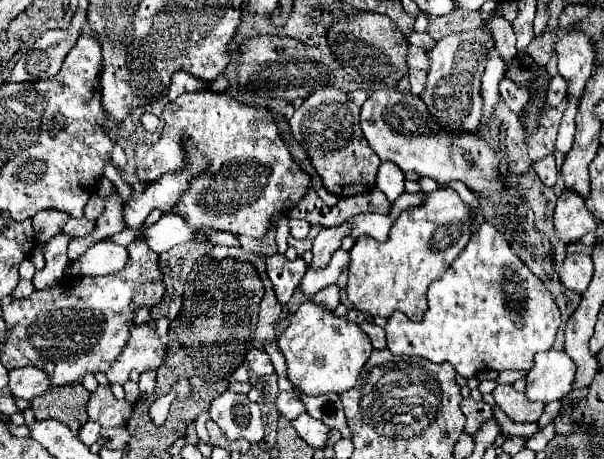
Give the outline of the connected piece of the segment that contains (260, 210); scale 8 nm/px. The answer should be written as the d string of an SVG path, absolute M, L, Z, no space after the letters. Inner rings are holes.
M210 89L184 93L164 107L160 141L136 147L138 179L152 183L160 179L160 175L184 167L186 155L182 133L192 137L196 147L200 147L210 161L210 167L192 179L190 189L172 209L194 229L214 227L260 239L272 225L274 211L292 209L310 187L310 175L292 159L268 109L246 107L232 97Z

